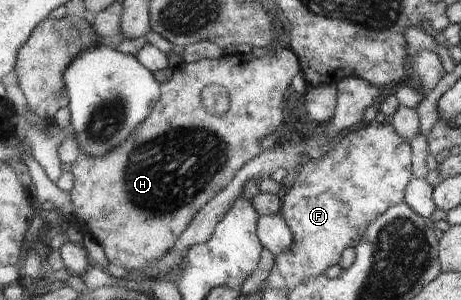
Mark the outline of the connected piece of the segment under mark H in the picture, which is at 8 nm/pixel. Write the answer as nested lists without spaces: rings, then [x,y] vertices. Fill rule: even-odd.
[[[290,47],[280,48],[277,52],[268,53],[263,57],[256,57],[251,52],[247,54],[231,54],[224,55],[220,59],[201,59],[196,63],[184,62],[177,67],[172,77],[161,84],[160,103],[152,109],[152,115],[148,117],[148,121],[144,121],[144,125],[140,125],[140,129],[136,129],[136,133],[132,133],[132,137],[128,137],[128,141],[124,141],[124,145],[120,145],[120,149],[112,149],[110,153],[106,153],[102,159],[92,157],[85,151],[81,151],[80,159],[70,165],[70,172],[75,177],[76,185],[71,191],[71,201],[74,207],[74,216],[76,220],[76,227],[80,228],[83,234],[87,234],[96,240],[102,247],[109,263],[118,265],[126,271],[146,271],[150,269],[157,261],[160,261],[168,252],[170,252],[180,239],[180,236],[187,231],[188,226],[195,219],[196,214],[206,205],[210,203],[223,189],[235,179],[236,173],[242,169],[250,160],[259,156],[265,149],[262,147],[261,142],[270,137],[275,132],[279,132],[282,128],[282,119],[284,119],[284,111],[282,107],[286,101],[288,89],[292,85],[292,79],[302,71],[300,67],[300,60],[297,53]],[[218,84],[226,87],[230,93],[230,111],[227,115],[216,117],[210,115],[202,103],[202,93],[208,85]]]

